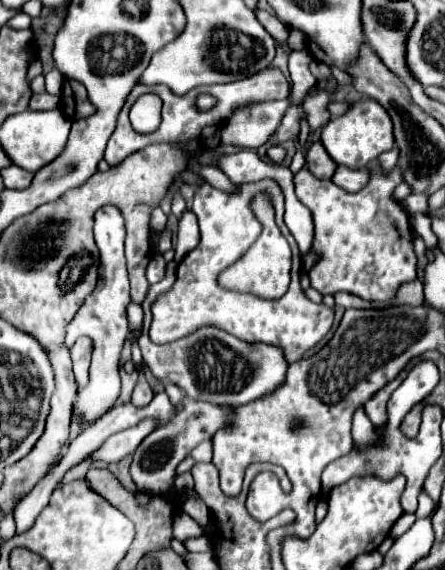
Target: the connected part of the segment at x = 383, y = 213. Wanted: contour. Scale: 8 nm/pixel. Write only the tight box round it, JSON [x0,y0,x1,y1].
[294,161,416,301]

